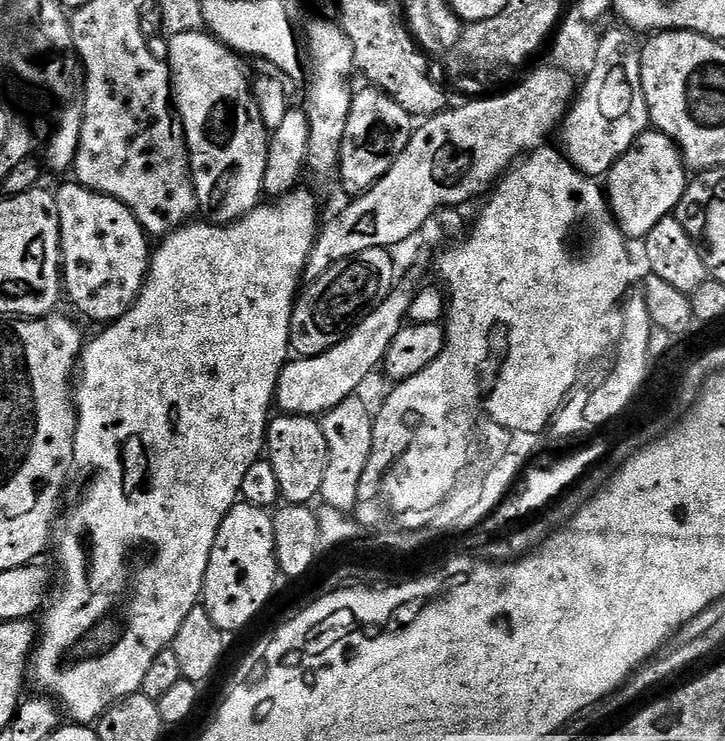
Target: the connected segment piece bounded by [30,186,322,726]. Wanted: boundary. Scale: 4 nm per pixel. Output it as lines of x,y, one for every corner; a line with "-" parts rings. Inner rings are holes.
303,186
268,203
272,204
257,204
252,211
230,224
189,222
168,233
151,253
148,276
131,308
122,314
122,318
107,325
101,331
104,332
101,336
83,345
78,361
78,379
74,384
76,464
92,471
92,481
81,494
76,508
70,509
68,513
65,511
59,517
54,532
54,552
56,548
60,555
60,572
64,575
64,581
60,584
60,593
51,597
43,613
44,625
39,625
36,647
30,657
30,676
36,679
40,687
37,689
59,701
66,712
68,707
72,715
69,717
75,723
91,725
100,719
111,704
140,691
142,678
146,678
146,670
150,670
150,662
154,662
163,648
171,645
186,614
190,614
190,610
201,603
206,566
210,562
210,550
214,546
220,523
233,504
237,503
246,470
250,470
250,466
254,466
254,462
261,459
265,451
268,421
274,408
278,378
290,359
288,339
292,309
302,288
306,258
310,258
310,250
322,224
316,200

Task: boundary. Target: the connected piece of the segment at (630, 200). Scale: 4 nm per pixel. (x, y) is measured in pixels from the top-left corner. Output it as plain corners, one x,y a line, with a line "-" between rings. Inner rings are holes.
647,130
637,137
632,148
606,173
607,180
608,206
616,223
624,231
625,237
643,238
665,216
673,213
688,188
690,176
686,171
684,157
680,155
674,141
664,132

